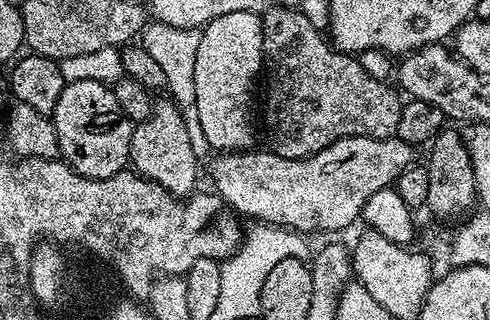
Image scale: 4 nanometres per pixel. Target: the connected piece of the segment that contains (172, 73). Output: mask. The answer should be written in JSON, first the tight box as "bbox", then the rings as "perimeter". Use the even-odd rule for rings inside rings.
{"bbox":[139,21,210,160],"perimeter":[[[150,21],[139,35],[139,45],[147,48],[147,53],[159,64],[163,76],[167,76],[165,90],[168,97],[177,103],[183,116],[183,124],[187,128],[187,136],[191,139],[192,151],[198,160],[210,157],[207,136],[203,136],[203,127],[199,125],[199,108],[195,108],[195,56],[199,52],[201,30],[184,30],[171,28],[162,22]],[[206,157],[206,158],[205,158]]]}

